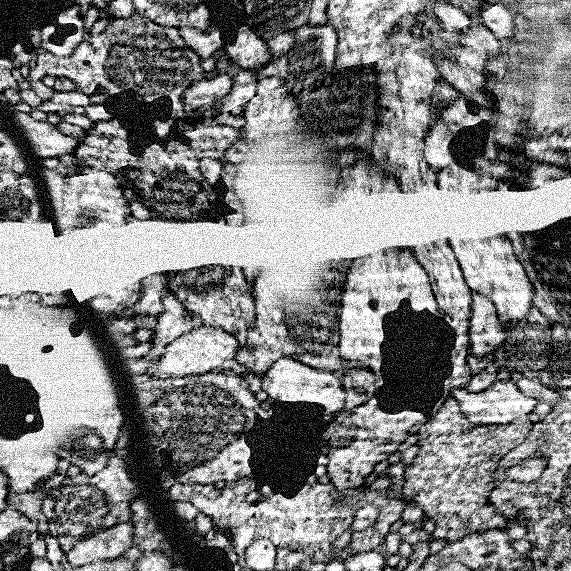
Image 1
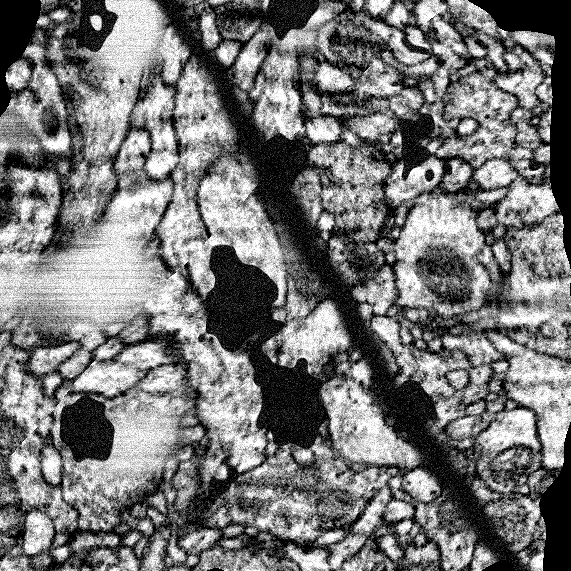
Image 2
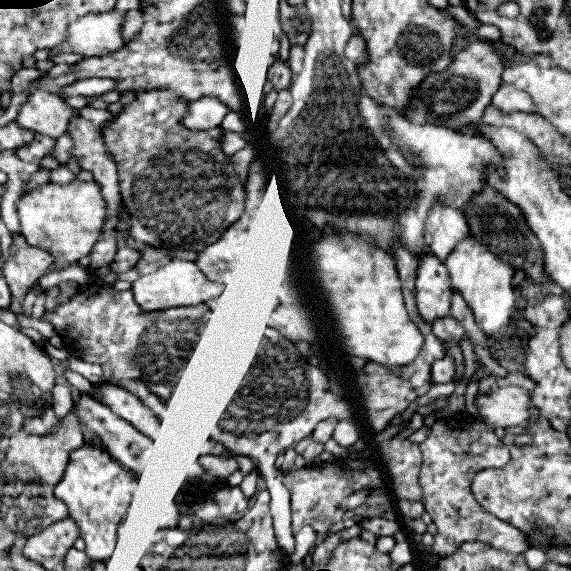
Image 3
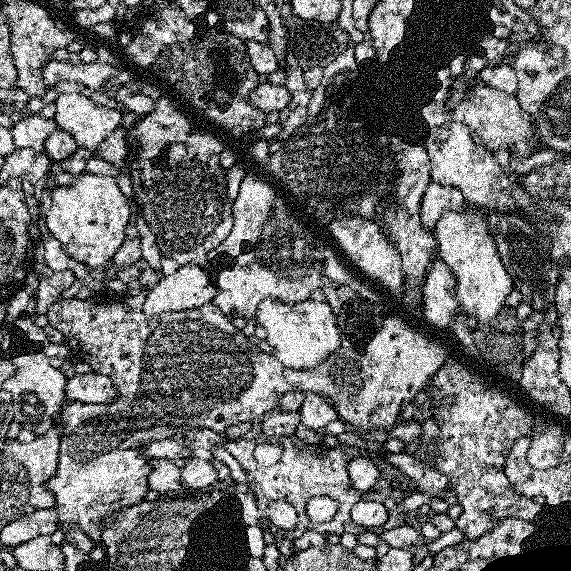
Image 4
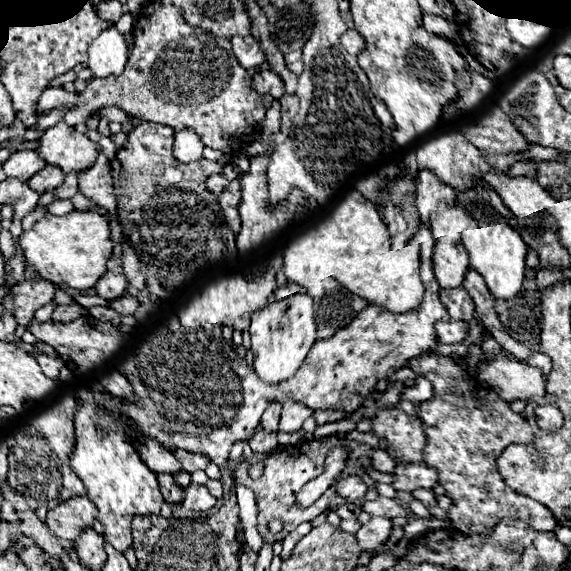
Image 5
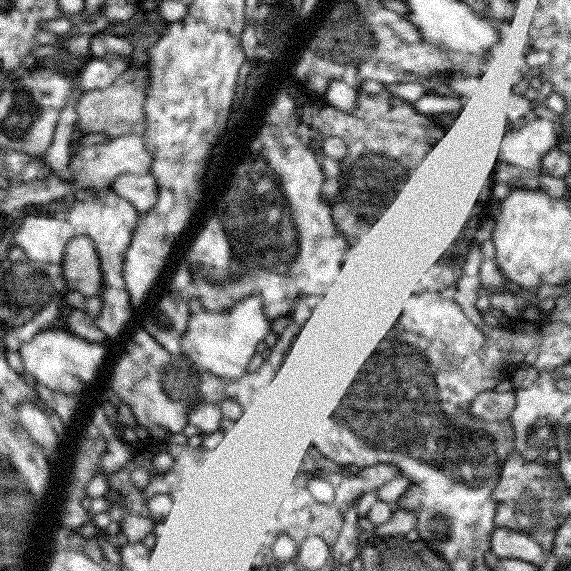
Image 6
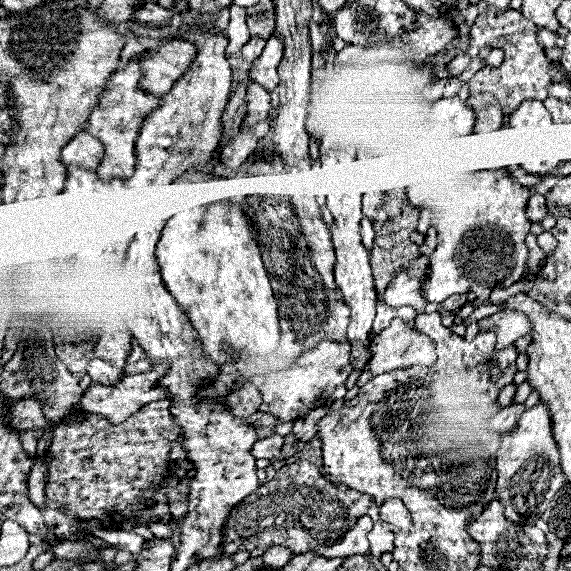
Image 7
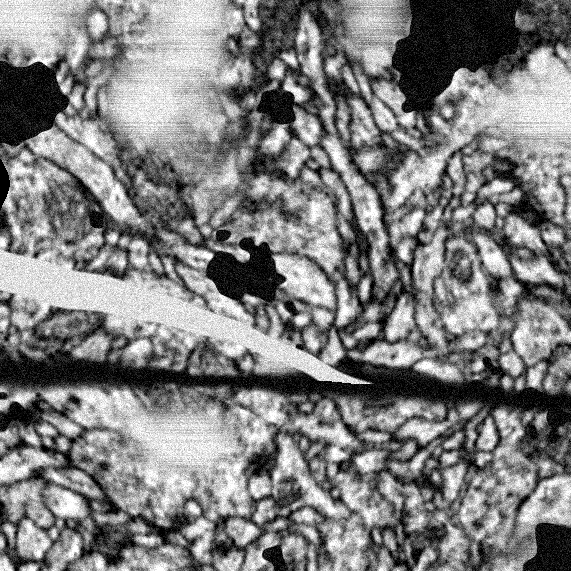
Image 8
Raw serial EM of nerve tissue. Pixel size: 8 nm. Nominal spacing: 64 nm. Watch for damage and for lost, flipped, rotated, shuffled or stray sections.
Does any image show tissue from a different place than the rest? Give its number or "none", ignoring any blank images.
8

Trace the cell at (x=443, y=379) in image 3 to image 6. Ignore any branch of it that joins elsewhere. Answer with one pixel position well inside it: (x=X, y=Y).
(x=79, y=324)

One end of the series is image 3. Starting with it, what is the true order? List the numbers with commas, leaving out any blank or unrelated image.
3, 5, 4, 6, 1, 2, 7

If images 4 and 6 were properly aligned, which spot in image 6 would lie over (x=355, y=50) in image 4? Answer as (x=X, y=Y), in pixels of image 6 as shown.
(x=254, y=32)

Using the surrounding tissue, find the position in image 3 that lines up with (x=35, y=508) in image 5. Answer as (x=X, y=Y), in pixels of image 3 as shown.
(x=14, y=539)

